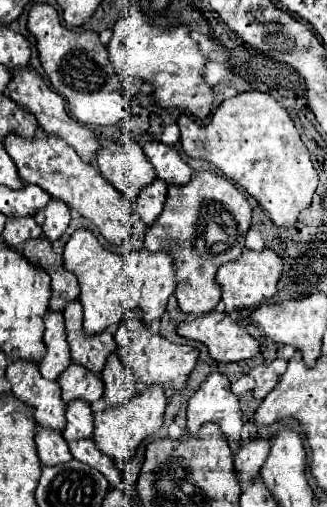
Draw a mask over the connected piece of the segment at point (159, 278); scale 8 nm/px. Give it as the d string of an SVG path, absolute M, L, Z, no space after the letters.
M83 227L69 237L63 259L65 267L79 279L83 329L89 335L101 333L109 325L119 323L131 309L143 311L145 323L151 323L155 317L161 317L167 299L169 295L173 295L177 285L177 273L173 257L169 257L169 253L149 253L145 247L135 253L109 253L93 235L93 231Z

